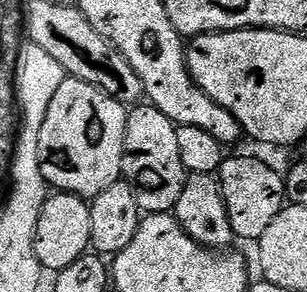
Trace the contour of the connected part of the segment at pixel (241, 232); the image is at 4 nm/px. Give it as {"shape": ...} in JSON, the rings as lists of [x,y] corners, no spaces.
{"shape":[[[225,157],[220,165],[218,177],[222,196],[226,204],[226,212],[230,216],[230,228],[237,239],[255,243],[270,228],[274,216],[282,212],[286,205],[286,178],[283,173],[275,170],[275,165],[260,159]]]}

